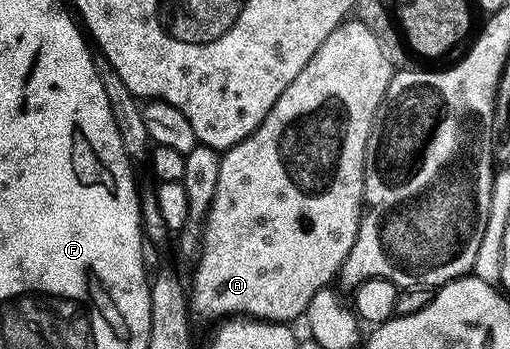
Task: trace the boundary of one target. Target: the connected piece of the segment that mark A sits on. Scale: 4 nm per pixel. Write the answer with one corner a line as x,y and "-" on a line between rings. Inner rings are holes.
357,19
347,20
316,51
312,63
300,71
296,83
280,95
276,107
264,119
264,123
244,143
225,150
221,154
220,183
217,184
215,201
206,217
205,232
202,234
200,252
194,269
194,290
189,290
189,303
195,318
203,317
206,321
221,322
223,319
253,319
256,321
272,321
276,325
301,322
309,311
309,304
319,294
321,289
331,288
339,280
348,255
352,255
352,247
356,247
356,235
360,231
362,210
366,207
366,156
368,143
374,126
382,112
382,104
386,98
388,87
396,72
395,62
391,61
389,53

